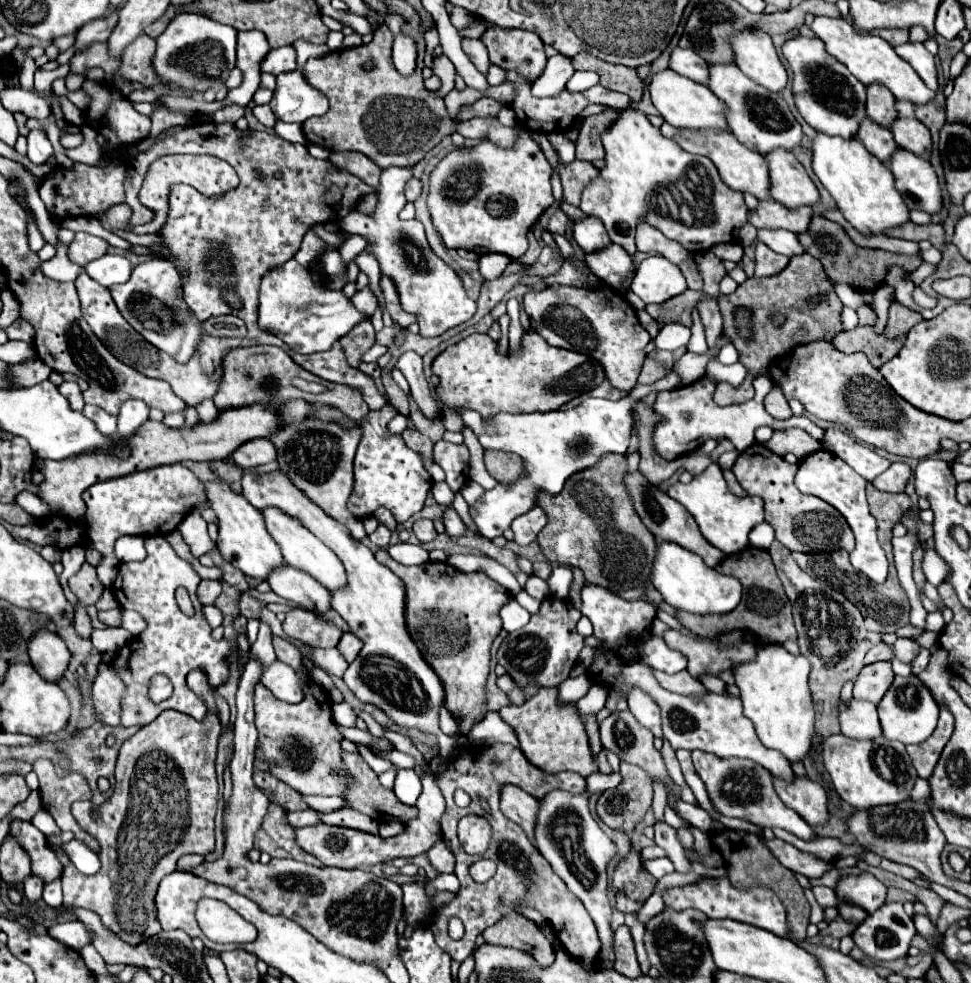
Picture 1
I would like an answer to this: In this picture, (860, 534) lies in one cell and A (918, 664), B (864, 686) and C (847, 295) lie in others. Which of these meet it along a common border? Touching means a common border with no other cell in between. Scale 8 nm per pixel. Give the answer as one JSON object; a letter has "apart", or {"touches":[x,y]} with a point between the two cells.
{"A":"apart","B":"apart","C":"apart"}

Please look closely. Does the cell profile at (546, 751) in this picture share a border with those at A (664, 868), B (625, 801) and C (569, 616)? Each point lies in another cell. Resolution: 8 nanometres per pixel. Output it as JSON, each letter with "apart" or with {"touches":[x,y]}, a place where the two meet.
{"A":"apart","B":"apart","C":{"touches":[548,686]}}

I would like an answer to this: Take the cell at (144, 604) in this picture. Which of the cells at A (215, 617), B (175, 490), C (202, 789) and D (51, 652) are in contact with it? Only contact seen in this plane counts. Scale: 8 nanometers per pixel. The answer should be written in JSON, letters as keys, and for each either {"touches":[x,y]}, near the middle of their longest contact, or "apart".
{"A":{"touches":[206,618]},"B":{"touches":[116,576]},"C":{"touches":[176,711]},"D":"apart"}

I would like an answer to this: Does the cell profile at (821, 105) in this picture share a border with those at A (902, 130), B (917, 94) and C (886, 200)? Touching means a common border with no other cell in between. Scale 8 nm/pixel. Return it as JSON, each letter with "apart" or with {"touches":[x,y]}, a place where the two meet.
{"A":"apart","B":{"touches":[840,61]},"C":{"touches":[835,135]}}

